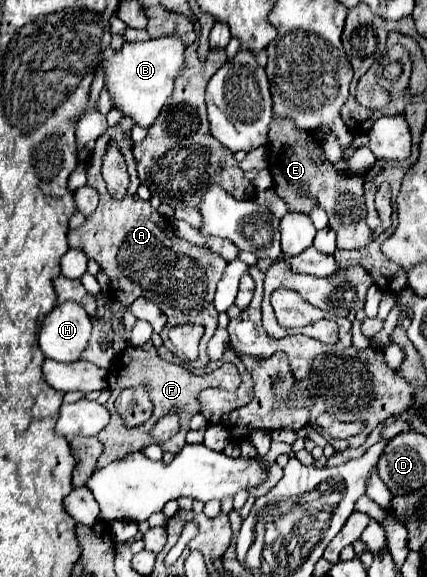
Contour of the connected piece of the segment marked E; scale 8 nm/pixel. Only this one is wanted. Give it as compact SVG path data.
M274 117L268 133L270 143L270 173L274 179L274 191L278 197L282 197L290 211L308 213L316 203L320 203L328 217L330 227L338 235L338 249L362 249L372 241L376 235L366 225L366 207L362 197L362 177L344 175L332 169L332 163L322 161L320 143L314 139L312 133L300 133L292 125L292 121L280 121L280 117Z

